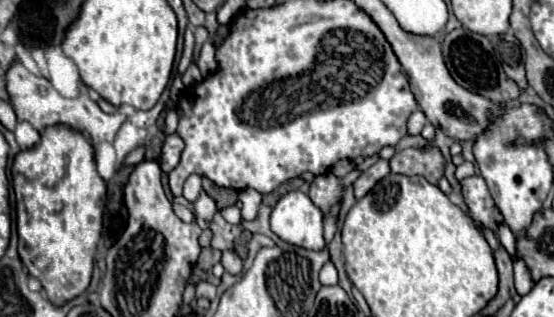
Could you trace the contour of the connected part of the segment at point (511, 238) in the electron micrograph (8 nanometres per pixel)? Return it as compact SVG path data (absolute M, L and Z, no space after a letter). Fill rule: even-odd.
M503 223L498 227L497 235L501 239L501 243L505 245L507 253L515 255L515 235L513 235L513 231Z

